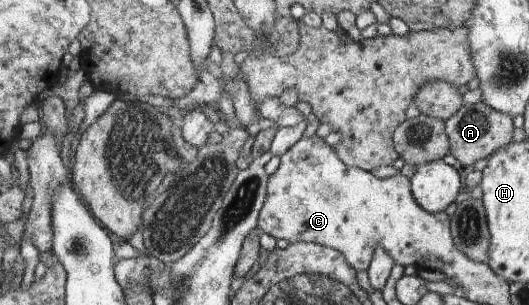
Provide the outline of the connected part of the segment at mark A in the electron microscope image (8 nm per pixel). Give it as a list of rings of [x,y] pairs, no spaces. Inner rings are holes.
[[[481,100],[474,104],[464,103],[443,123],[449,144],[448,153],[458,160],[464,170],[469,169],[476,160],[486,159],[494,151],[498,151],[500,146],[506,146],[512,140],[510,115],[498,112]]]

